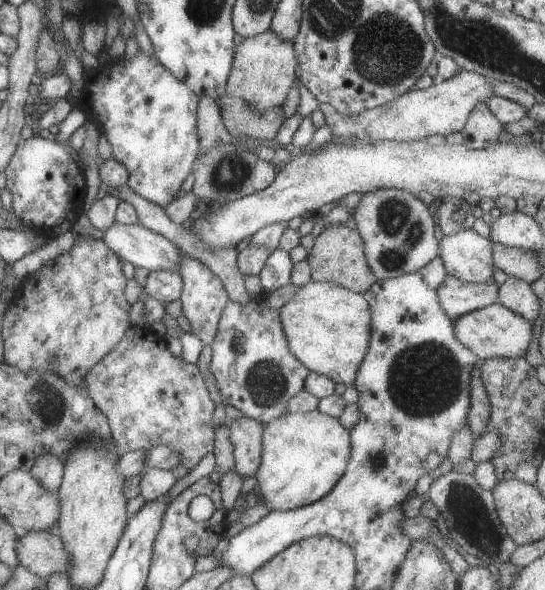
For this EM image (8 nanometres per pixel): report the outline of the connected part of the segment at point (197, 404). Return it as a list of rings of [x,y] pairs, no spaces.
[[[132,325],[127,329],[125,335],[120,339],[120,343],[117,344],[103,360],[99,360],[93,365],[93,369],[89,371],[88,376],[86,377],[86,387],[90,391],[90,396],[93,398],[93,401],[100,408],[101,413],[105,414],[105,417],[108,418],[108,425],[111,427],[112,440],[116,445],[119,454],[135,450],[146,451],[149,448],[155,448],[157,446],[168,446],[177,453],[178,461],[179,458],[181,461],[180,464],[190,470],[199,463],[199,460],[204,455],[212,453],[214,448],[214,429],[211,428],[211,412],[215,409],[215,406],[207,394],[207,389],[201,378],[201,373],[199,373],[195,364],[185,363],[179,355],[177,357],[172,355],[171,351],[167,348],[165,338],[159,337],[155,332],[151,331],[151,329],[135,325]]]

